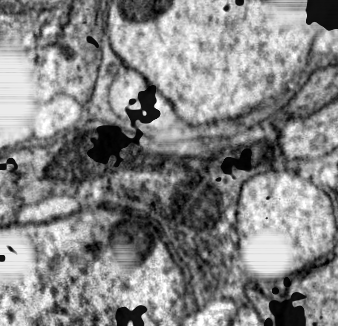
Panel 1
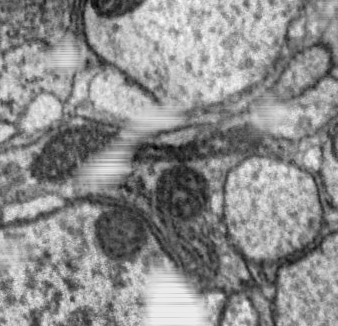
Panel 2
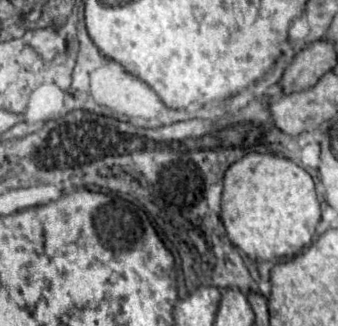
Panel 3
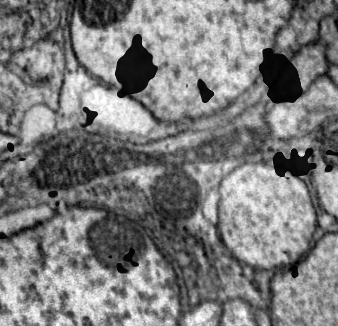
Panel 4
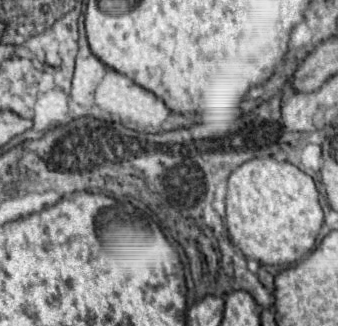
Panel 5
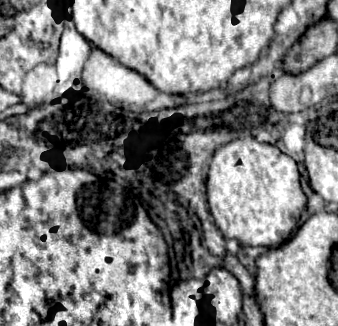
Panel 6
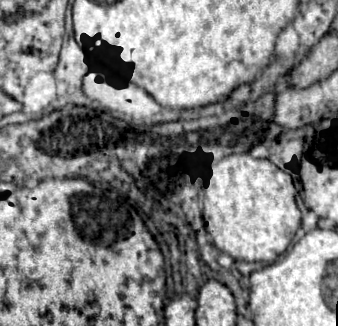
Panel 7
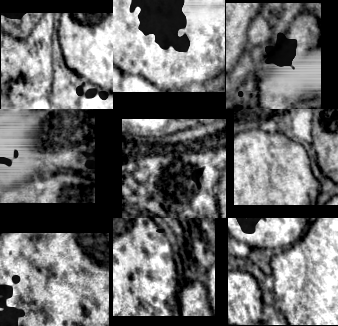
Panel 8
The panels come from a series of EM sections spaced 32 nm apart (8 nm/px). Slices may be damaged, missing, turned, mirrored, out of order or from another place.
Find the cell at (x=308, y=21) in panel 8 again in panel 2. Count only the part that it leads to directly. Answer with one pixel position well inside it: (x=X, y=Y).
(x=307, y=67)

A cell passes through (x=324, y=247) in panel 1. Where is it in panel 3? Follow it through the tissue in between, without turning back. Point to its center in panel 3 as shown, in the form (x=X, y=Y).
(x=270, y=207)

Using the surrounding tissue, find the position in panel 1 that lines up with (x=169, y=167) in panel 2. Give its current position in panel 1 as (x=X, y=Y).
(x=185, y=176)

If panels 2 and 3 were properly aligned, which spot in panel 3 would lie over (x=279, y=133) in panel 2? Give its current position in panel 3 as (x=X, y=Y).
(x=278, y=130)

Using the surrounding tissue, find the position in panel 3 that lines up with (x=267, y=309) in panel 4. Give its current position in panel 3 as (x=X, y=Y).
(x=266, y=300)

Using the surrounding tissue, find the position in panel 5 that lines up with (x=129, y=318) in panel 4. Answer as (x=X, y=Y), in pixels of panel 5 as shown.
(x=132, y=308)

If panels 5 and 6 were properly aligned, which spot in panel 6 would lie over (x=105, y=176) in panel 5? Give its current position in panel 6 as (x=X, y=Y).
(x=88, y=154)

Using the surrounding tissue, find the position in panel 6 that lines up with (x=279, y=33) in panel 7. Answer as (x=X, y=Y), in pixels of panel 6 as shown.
(x=279, y=17)

